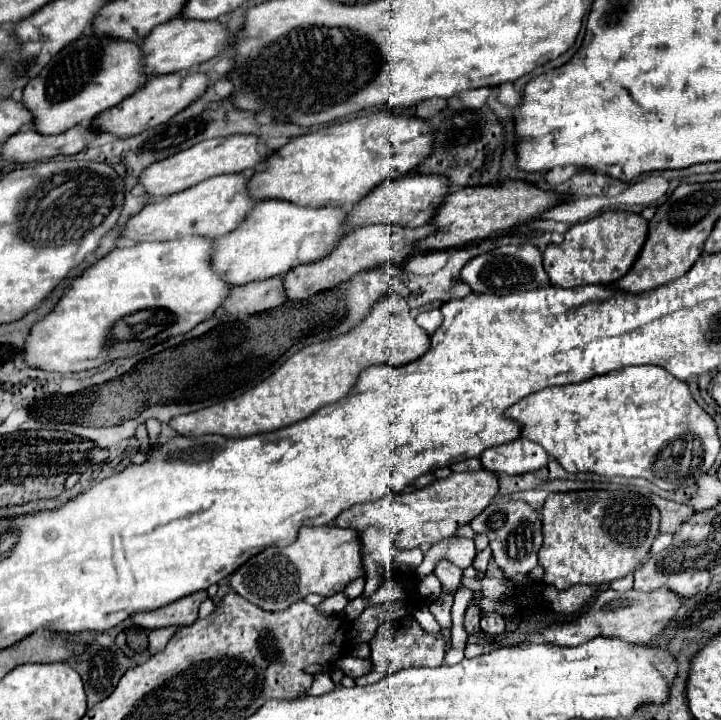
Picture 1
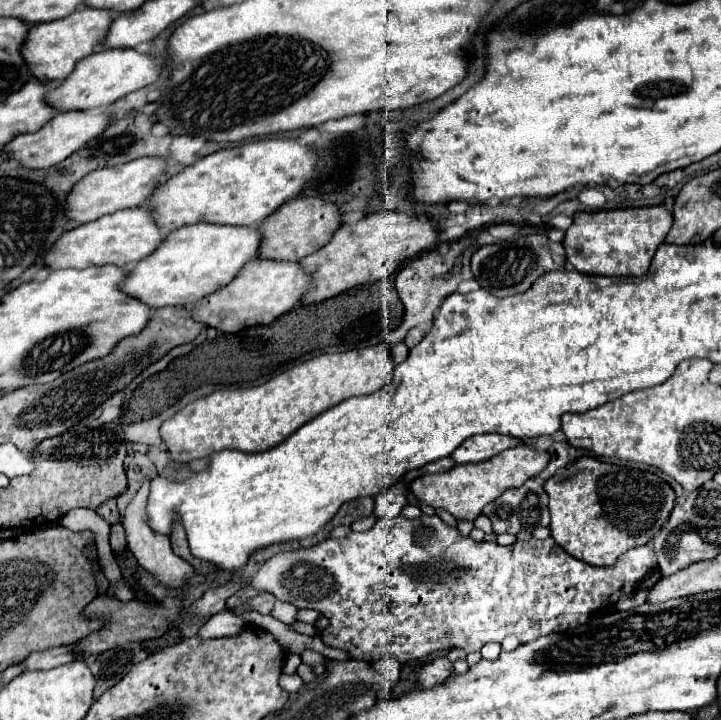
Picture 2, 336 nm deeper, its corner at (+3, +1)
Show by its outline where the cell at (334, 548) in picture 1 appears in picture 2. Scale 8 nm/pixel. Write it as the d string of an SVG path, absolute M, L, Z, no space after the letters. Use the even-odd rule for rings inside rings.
M399 515L399 517L393 517L393 519L377 519L377 523L369 531L363 531L363 533L349 533L343 539L325 539L325 541L321 541L321 543L309 547L309 549L279 553L279 555L271 557L259 569L259 573L251 579L251 585L257 591L261 589L261 591L267 591L267 593L273 593L279 601L291 603L297 609L313 609L313 611L319 611L321 615L325 615L329 619L329 629L323 631L321 639L323 639L323 643L327 647L341 649L341 651L349 653L351 659L363 659L363 661L375 663L375 661L379 661L383 657L393 657L401 665L405 665L405 663L419 661L419 659L423 659L423 657L427 657L427 655L431 655L435 651L443 651L443 649L455 649L457 647L457 649L465 649L467 653L481 651L481 647L485 643L491 643L491 641L493 643L501 643L507 635L515 635L519 639L519 643L531 643L531 641L535 641L541 635L549 635L549 633L555 633L555 631L565 631L565 629L583 625L597 611L599 612L607 605L617 603L619 597L635 593L639 581L649 571L655 571L655 569L657 569L657 557L655 557L653 547L649 547L649 545L635 547L635 549L623 553L613 567L593 567L593 565L589 565L585 561L579 561L579 559L571 557L567 551L563 551L555 543L553 537L529 539L529 541L519 541L517 539L509 547L501 547L497 541L481 541L481 543L477 543L471 537L463 537L457 527L447 525L437 515L421 515L417 519L407 519L407 517Z

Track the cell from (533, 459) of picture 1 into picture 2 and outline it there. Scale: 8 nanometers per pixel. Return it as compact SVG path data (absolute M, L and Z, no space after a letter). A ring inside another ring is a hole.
M483 433L483 435L473 435L469 439L465 439L453 453L453 461L455 463L479 463L479 461L487 461L491 457L495 457L497 453L515 447L523 441L515 439L515 437L507 437L507 435L499 435L499 433Z

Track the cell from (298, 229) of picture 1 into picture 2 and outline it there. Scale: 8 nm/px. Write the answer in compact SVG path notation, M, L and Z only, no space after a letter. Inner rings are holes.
M197 223L171 231L165 241L145 259L141 259L135 269L119 285L123 293L135 297L149 305L159 307L189 307L199 303L211 291L227 285L239 269L259 255L261 235L255 227L235 227L235 225L211 225Z

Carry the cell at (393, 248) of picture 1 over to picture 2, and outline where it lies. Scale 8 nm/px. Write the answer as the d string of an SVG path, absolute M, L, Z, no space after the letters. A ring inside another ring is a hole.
M251 259L247 265L243 265L243 271L221 287L219 291L203 297L193 309L191 317L207 327L215 327L223 333L237 333L245 327L253 325L265 325L275 321L279 315L287 313L301 297L301 293L307 289L311 281L307 279L307 273L297 267L295 261L267 261L267 259Z

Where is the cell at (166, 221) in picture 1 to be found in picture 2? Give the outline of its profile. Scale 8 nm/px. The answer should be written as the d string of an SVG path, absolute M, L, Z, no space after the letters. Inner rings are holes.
M147 207L123 209L113 215L103 215L91 223L79 225L67 233L63 233L51 249L45 253L43 263L49 269L85 269L91 265L117 265L127 267L129 263L137 263L143 257L151 255L155 247L165 239L167 231L157 227L153 213Z

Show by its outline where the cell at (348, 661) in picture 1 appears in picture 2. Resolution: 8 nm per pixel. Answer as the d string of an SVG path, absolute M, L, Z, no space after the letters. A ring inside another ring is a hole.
M441 657L423 665L417 673L417 681L419 681L419 687L429 689L445 683L451 677L451 673L453 673L453 663L447 657Z

